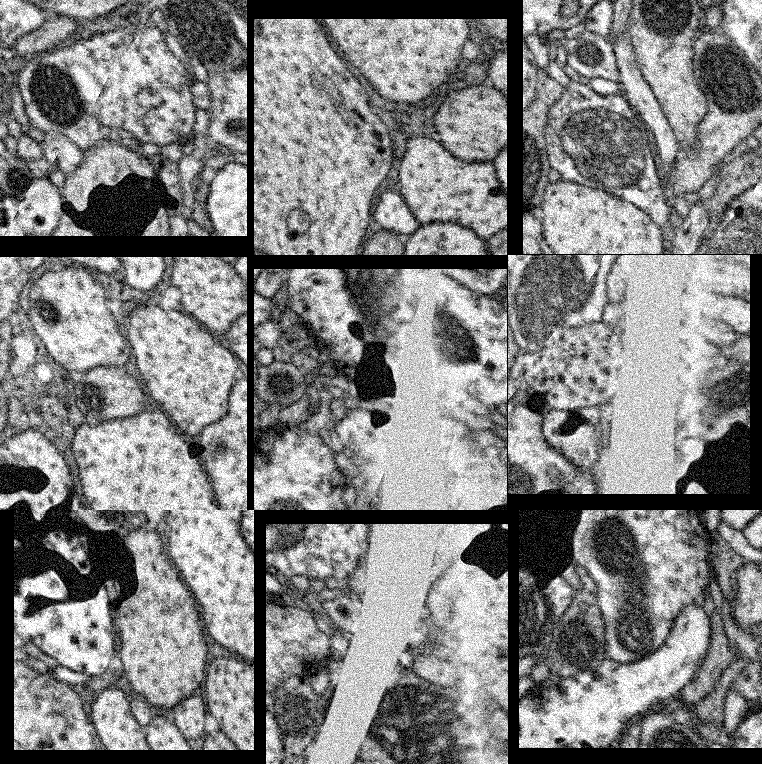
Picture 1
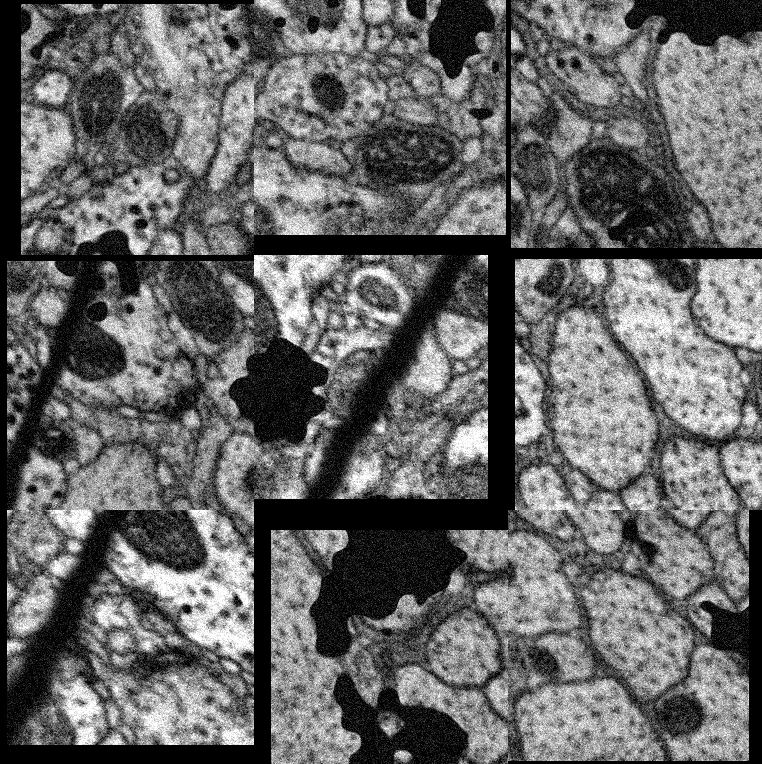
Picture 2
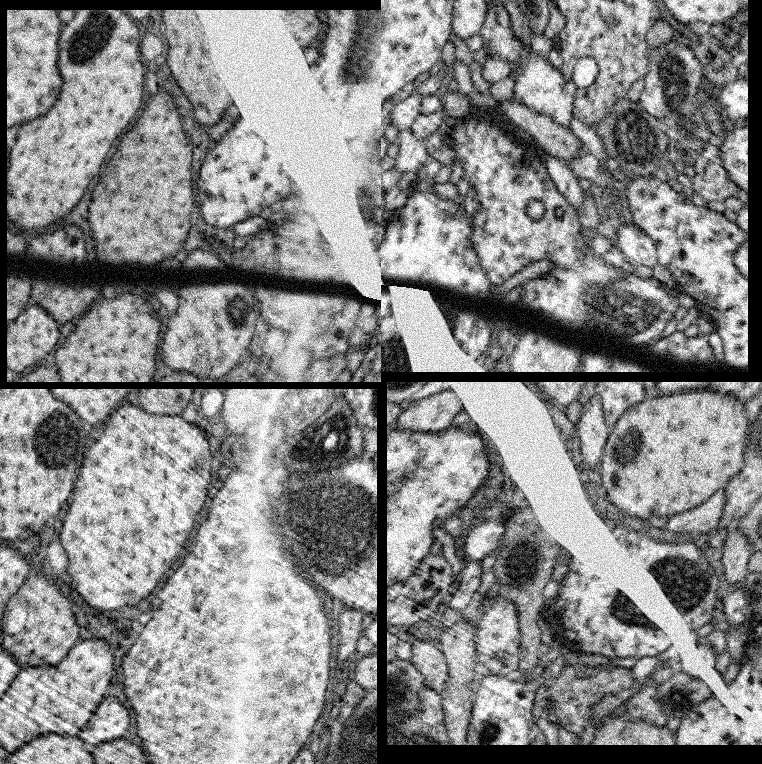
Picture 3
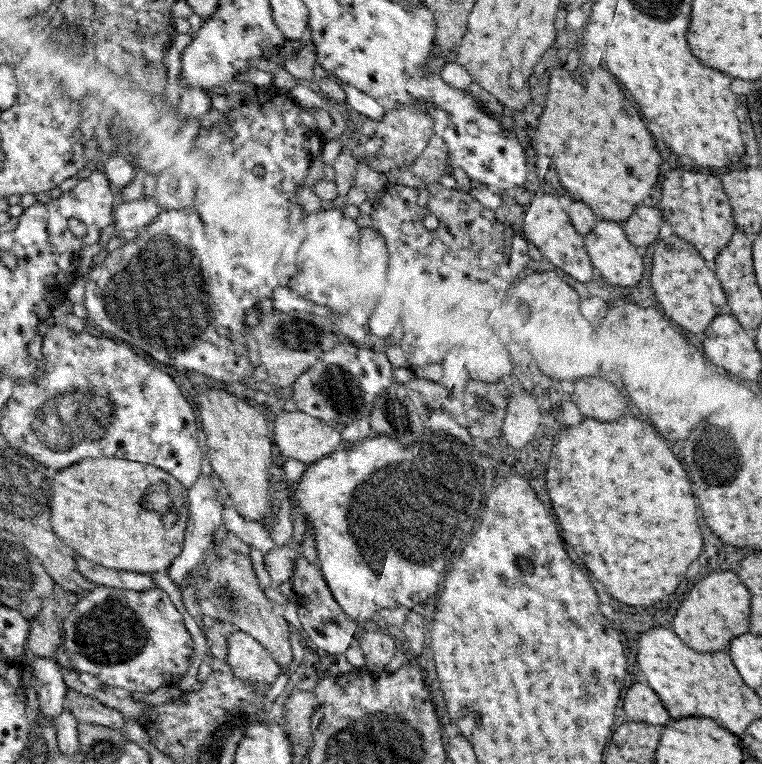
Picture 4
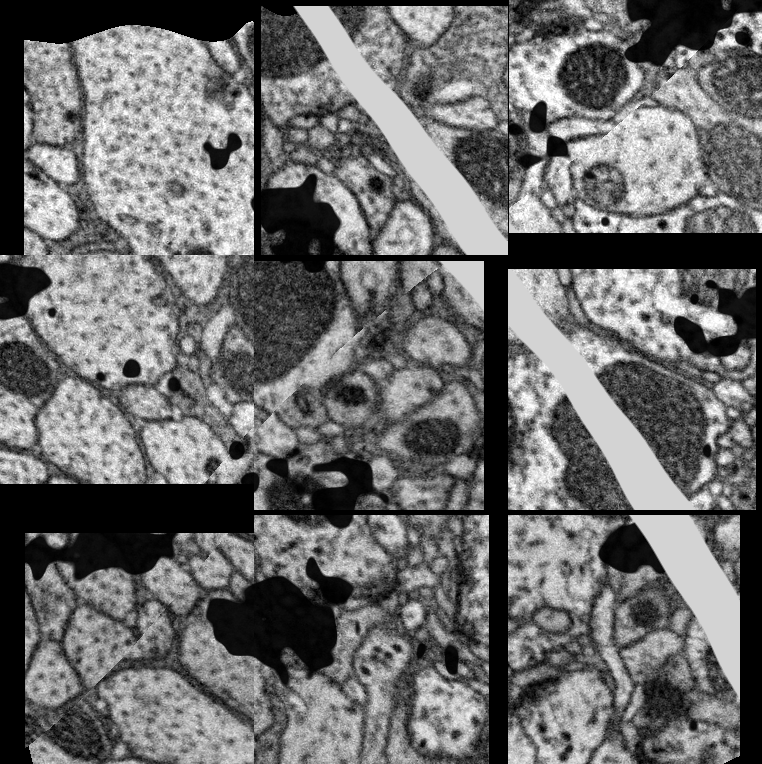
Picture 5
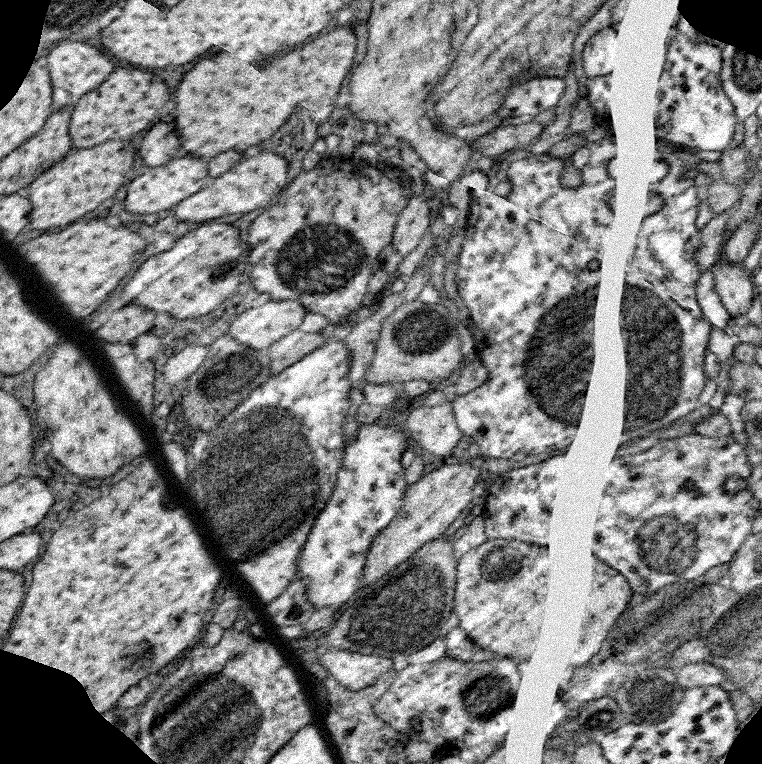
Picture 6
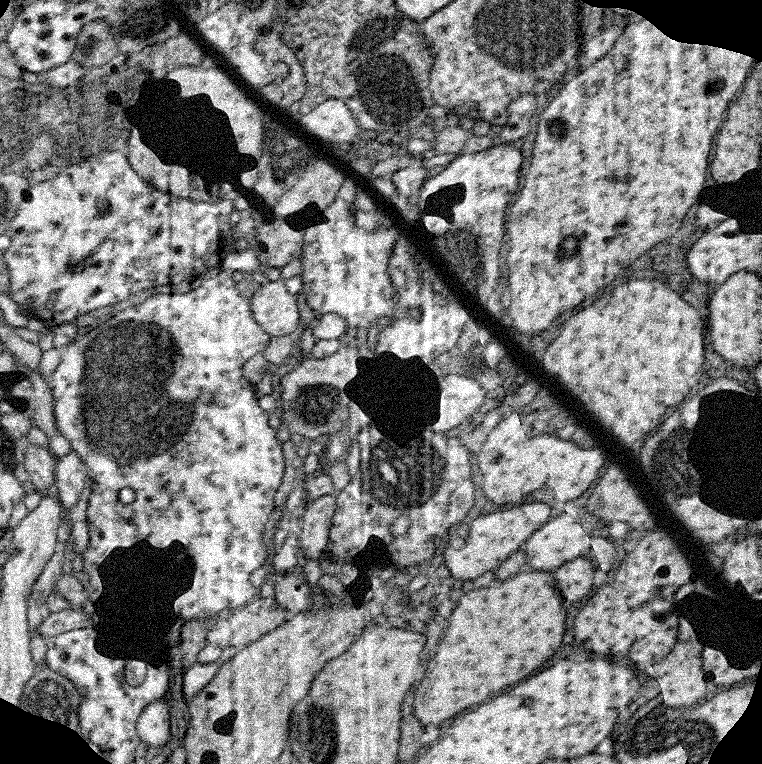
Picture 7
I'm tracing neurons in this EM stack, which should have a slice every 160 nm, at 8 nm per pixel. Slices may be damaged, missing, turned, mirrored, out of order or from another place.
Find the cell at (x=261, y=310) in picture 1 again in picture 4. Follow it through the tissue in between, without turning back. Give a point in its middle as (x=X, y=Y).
(x=292, y=15)

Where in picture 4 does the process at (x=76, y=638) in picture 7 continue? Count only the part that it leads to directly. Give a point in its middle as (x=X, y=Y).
(x=244, y=29)

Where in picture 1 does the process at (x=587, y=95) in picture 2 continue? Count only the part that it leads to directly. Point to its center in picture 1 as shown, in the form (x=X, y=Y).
(x=349, y=614)

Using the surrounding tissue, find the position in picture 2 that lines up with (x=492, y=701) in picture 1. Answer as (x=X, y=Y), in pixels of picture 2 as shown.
(x=693, y=187)

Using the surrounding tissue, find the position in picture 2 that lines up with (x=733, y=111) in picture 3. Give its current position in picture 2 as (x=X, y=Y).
(x=49, y=96)

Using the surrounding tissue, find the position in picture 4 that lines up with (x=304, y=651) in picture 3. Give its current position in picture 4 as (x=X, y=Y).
(x=456, y=625)

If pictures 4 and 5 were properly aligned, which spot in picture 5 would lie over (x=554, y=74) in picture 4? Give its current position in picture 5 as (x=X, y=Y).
(x=261, y=729)

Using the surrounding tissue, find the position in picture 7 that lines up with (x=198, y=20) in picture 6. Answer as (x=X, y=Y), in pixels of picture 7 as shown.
(x=582, y=726)

